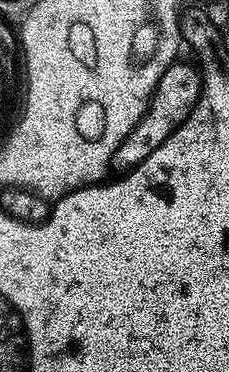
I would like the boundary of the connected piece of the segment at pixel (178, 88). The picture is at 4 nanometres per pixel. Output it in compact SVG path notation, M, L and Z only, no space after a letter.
M175 63L169 65L164 71L164 75L160 75L160 83L156 83L145 115L140 119L138 126L130 132L128 139L124 139L124 143L120 143L120 147L116 147L116 155L112 155L110 169L113 172L116 171L115 174L125 175L140 163L144 163L144 159L148 159L148 155L152 155L152 151L156 151L156 147L160 147L160 143L164 143L164 139L168 139L168 135L175 133L190 118L194 104L203 94L199 70L193 64L191 65Z

